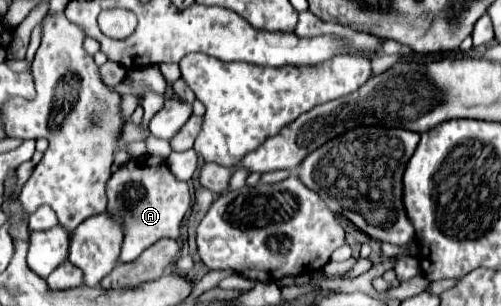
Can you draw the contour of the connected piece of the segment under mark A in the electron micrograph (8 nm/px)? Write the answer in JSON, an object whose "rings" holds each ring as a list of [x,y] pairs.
{"rings":[[[129,160],[107,180],[107,214],[123,224],[123,246],[119,262],[133,262],[161,238],[177,240],[181,236],[181,220],[191,208],[187,182],[179,182],[167,168],[165,160]]]}

